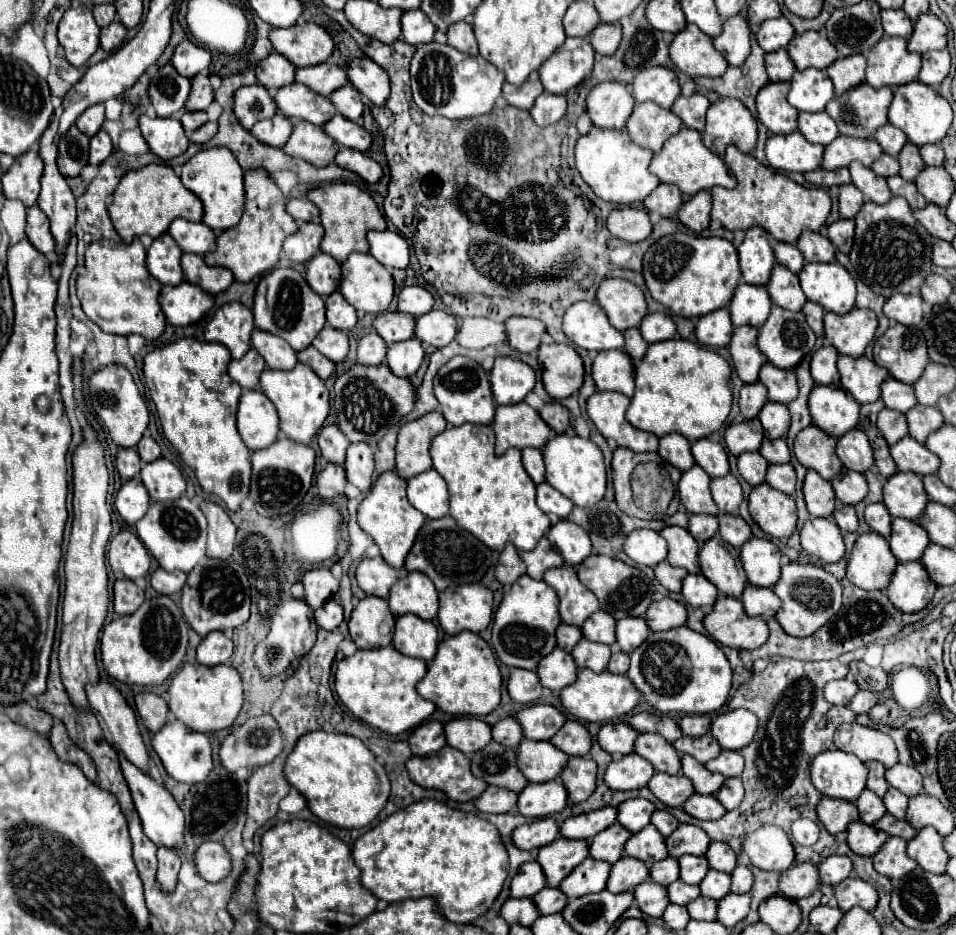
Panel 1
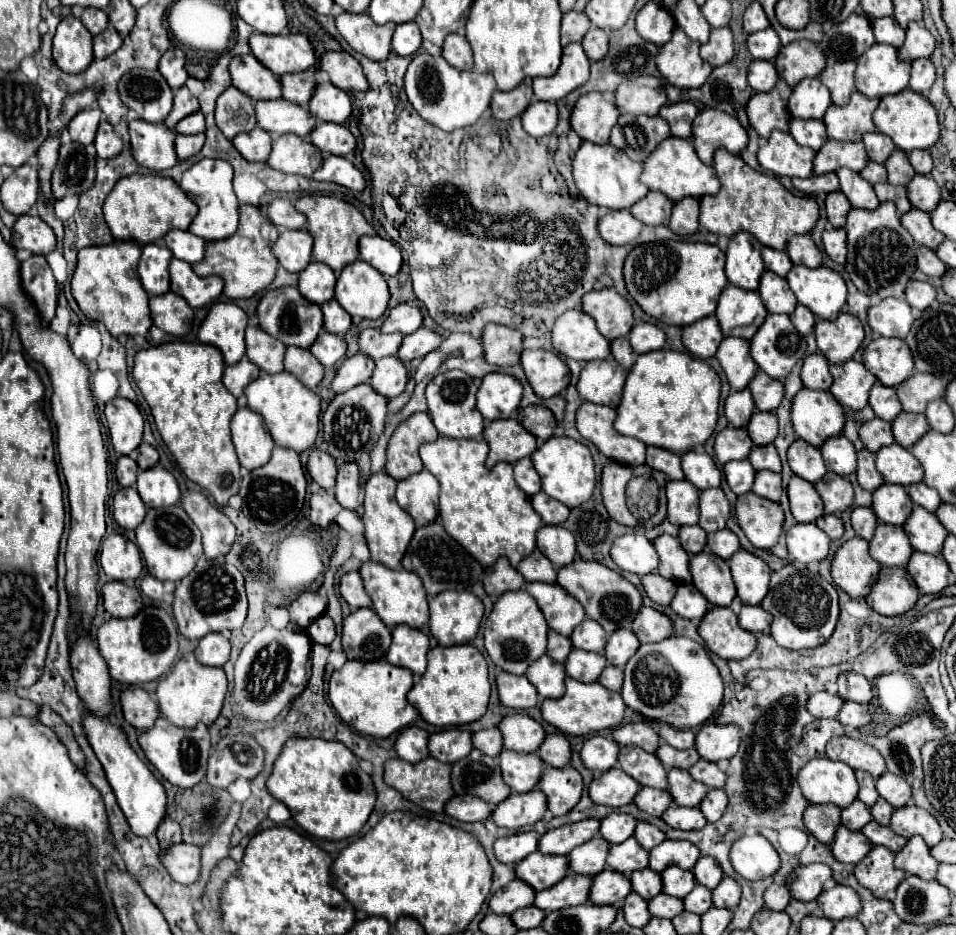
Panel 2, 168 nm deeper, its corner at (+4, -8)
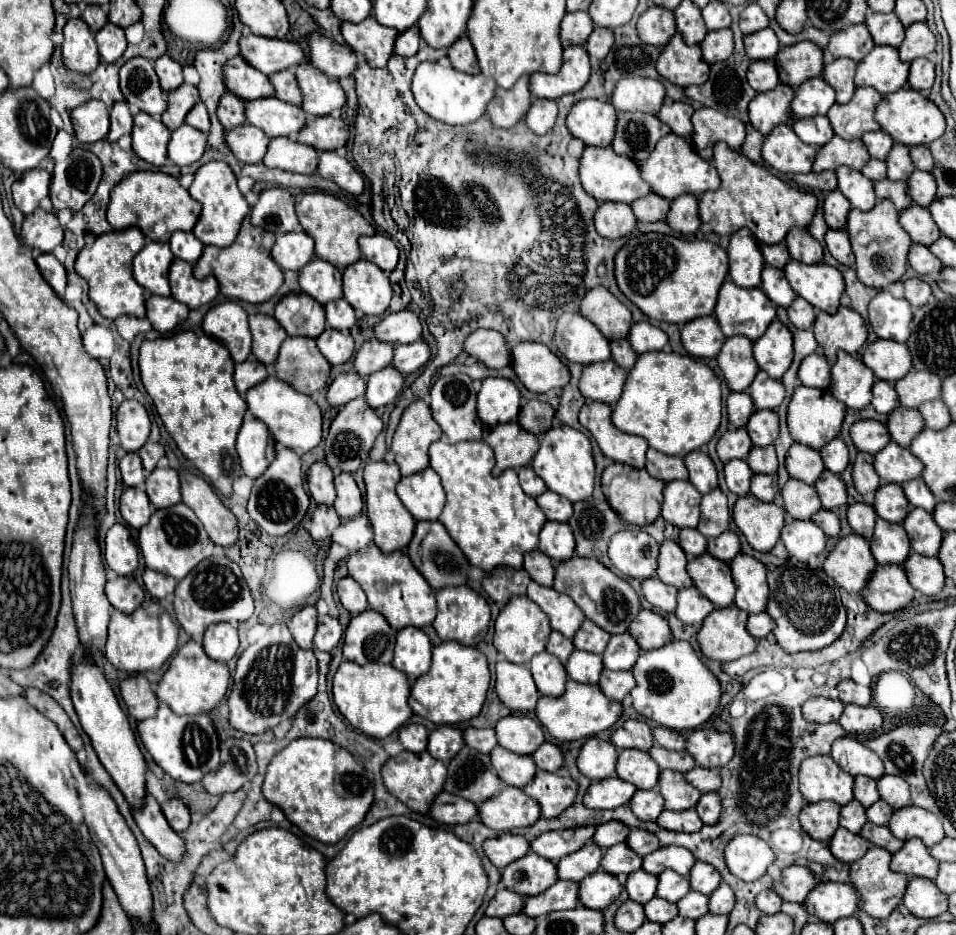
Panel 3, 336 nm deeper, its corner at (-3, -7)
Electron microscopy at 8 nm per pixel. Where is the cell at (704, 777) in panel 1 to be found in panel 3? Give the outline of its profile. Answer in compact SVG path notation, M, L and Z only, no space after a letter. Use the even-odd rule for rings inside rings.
M663 770L659 776L659 788L665 798L667 810L689 810L695 808L701 792L695 786L685 782L685 774L675 770Z

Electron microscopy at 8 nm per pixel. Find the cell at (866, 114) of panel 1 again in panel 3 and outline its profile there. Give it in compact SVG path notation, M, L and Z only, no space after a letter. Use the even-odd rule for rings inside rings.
M857 88L849 104L831 106L827 118L831 120L833 132L845 140L861 138L869 130L877 130L875 108L881 102L881 94L873 88ZM861 128L861 130L857 130Z

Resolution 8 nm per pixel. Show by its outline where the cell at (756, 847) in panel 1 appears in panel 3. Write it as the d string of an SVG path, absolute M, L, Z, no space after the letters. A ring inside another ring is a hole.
M743 834L727 844L725 862L731 874L745 882L753 882L759 880L775 862L775 852L763 838Z

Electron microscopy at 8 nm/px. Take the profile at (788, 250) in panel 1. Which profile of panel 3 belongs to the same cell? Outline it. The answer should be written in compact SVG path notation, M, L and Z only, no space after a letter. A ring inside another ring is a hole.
M781 242L781 244L773 244L773 246L763 246L761 244L761 254L765 258L765 262L773 268L785 268L785 264L789 262L789 252L787 252L787 246Z

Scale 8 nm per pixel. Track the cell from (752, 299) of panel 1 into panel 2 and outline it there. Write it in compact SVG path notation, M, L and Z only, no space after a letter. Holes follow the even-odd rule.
M726 285L720 293L716 319L724 337L752 339L764 323L768 311L758 291L746 291L736 285Z

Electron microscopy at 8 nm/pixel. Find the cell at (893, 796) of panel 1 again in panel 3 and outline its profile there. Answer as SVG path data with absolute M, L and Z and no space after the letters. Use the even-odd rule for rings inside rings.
M879 800L879 802L875 802L871 808L867 808L867 818L869 818L869 822L879 824L879 826L887 826L891 814L893 814L893 808L891 808L889 804L885 804L883 800Z

